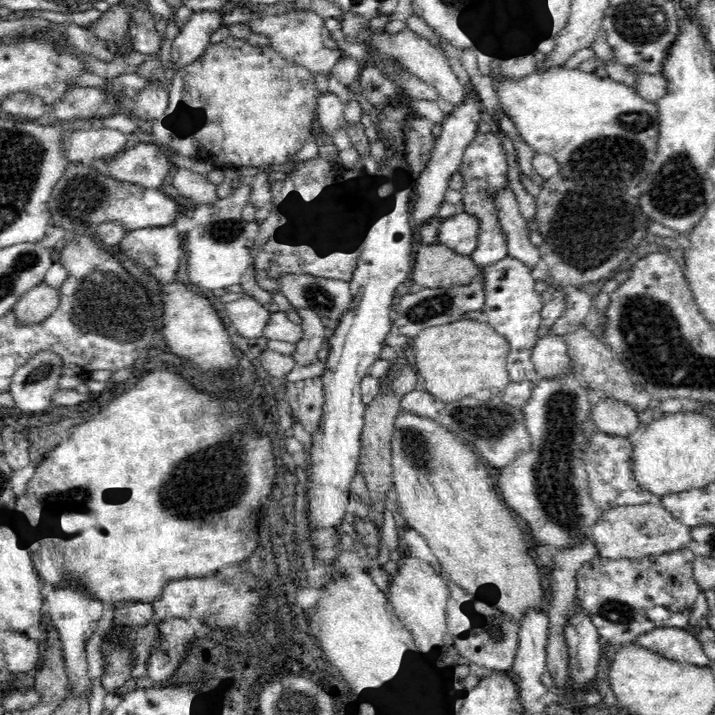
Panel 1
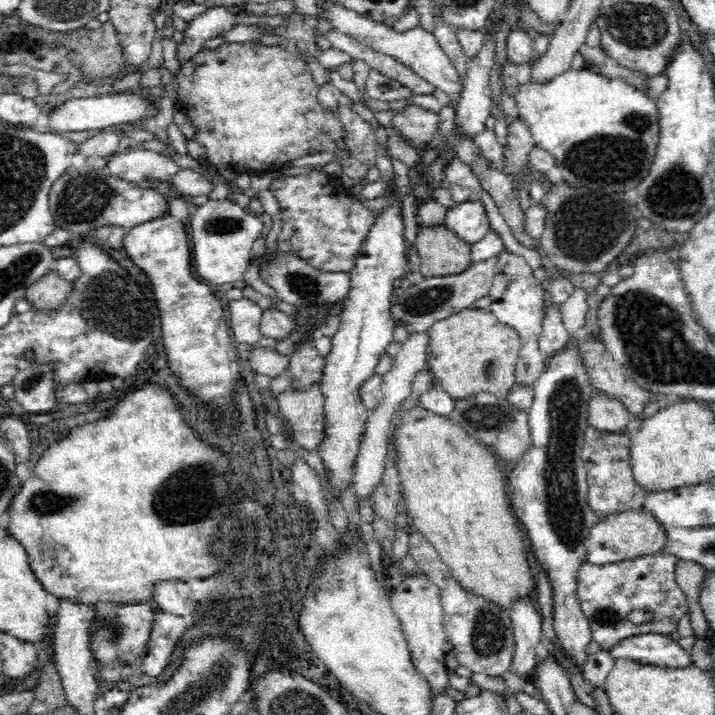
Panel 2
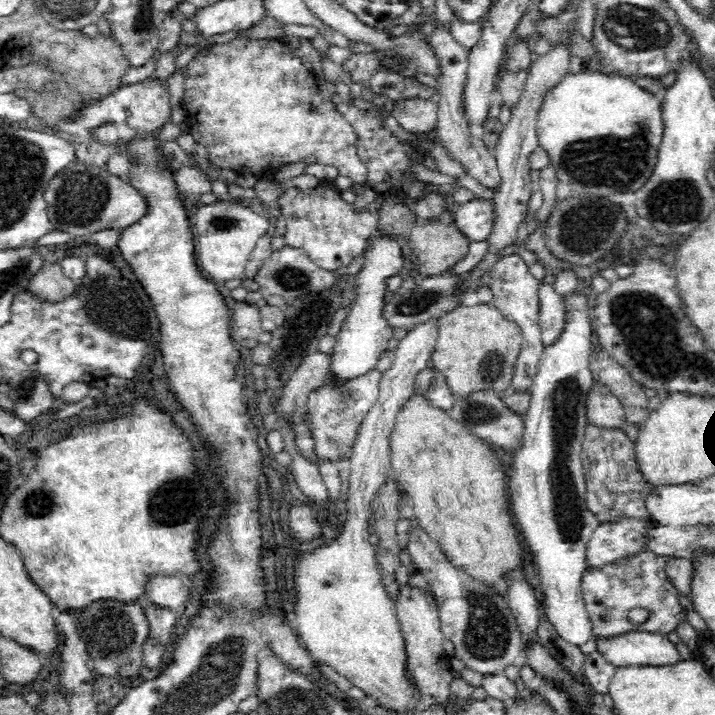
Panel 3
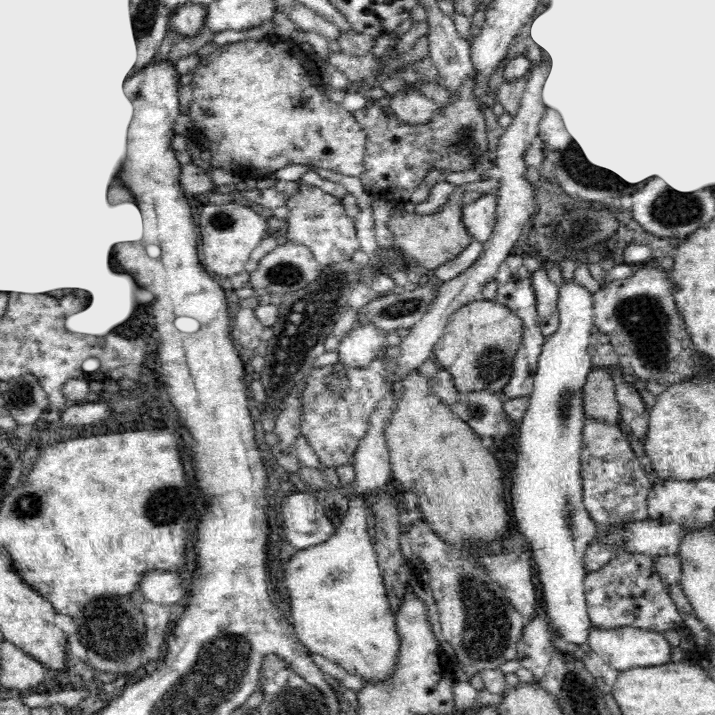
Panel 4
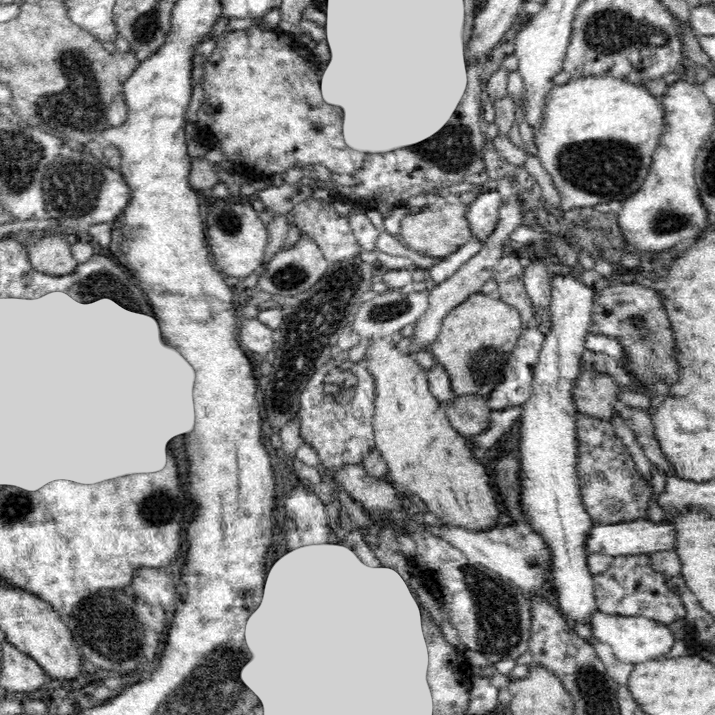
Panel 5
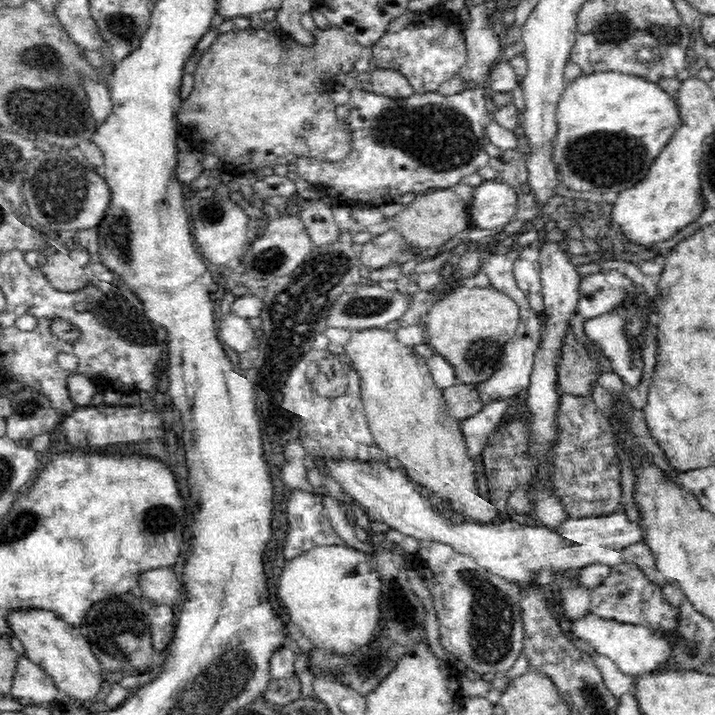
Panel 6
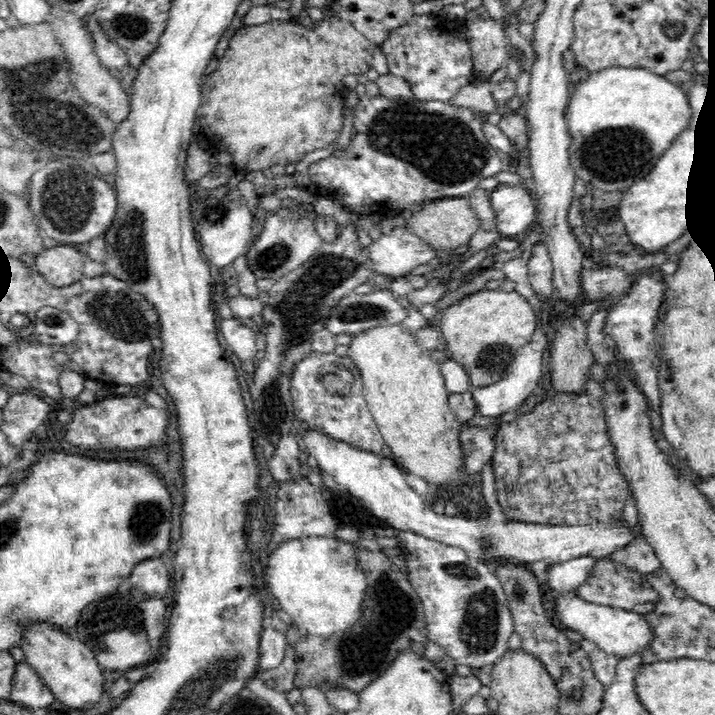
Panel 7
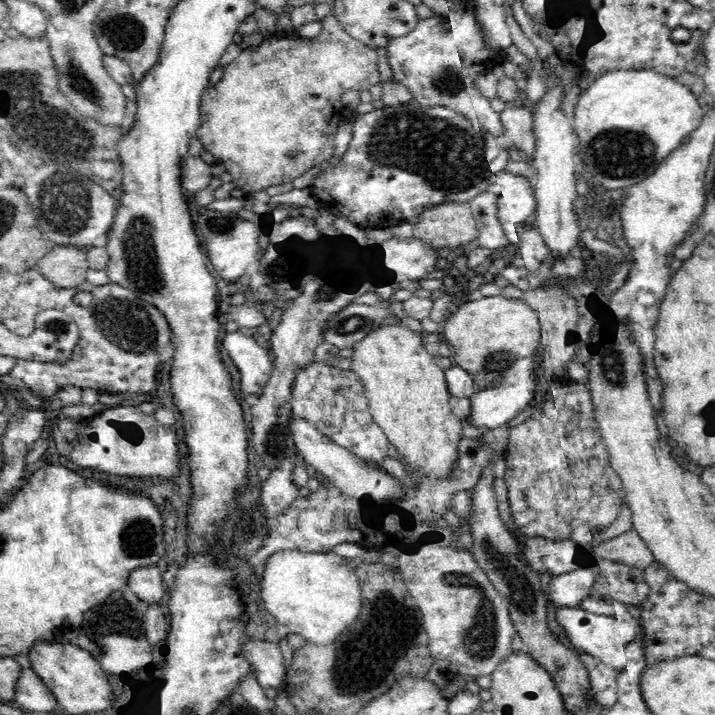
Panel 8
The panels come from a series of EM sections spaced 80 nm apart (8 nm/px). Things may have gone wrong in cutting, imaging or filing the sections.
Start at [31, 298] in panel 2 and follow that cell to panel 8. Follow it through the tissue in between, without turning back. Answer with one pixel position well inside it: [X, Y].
[66, 266]

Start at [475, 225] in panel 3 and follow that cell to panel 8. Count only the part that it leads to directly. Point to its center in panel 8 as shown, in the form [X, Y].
[515, 196]

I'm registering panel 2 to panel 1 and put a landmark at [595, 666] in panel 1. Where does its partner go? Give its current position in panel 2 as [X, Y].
[586, 673]

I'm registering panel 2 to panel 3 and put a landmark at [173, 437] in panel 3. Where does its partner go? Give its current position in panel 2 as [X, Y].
[173, 437]

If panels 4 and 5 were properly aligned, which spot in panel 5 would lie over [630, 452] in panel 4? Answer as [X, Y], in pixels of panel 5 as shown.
[635, 457]

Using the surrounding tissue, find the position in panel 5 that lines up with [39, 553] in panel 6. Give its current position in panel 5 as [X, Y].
[26, 542]

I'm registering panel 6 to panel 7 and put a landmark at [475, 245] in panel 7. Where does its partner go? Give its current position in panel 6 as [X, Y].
[460, 237]

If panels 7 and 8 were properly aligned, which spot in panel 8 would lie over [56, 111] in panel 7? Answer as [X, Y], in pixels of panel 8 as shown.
[54, 116]

